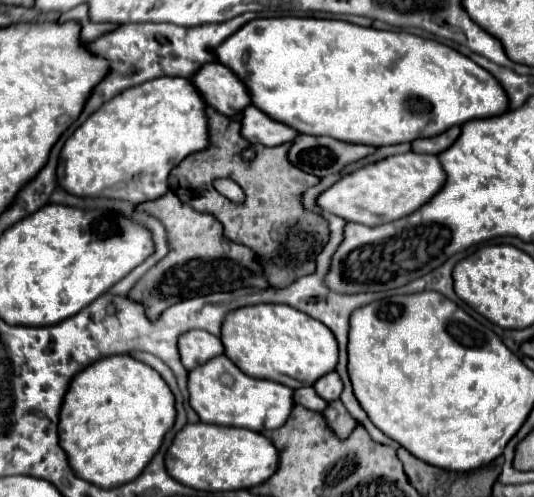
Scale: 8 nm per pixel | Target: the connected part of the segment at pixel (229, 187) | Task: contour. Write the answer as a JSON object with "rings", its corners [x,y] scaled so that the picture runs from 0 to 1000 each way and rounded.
{"rings":[[[418,358],[418,366],[421,366],[421,394],[425,394],[429,402],[436,402],[436,406],[455,406],[455,398],[459,398],[455,382],[451,382],[436,362]]]}

